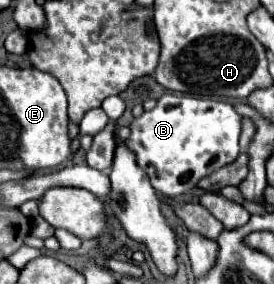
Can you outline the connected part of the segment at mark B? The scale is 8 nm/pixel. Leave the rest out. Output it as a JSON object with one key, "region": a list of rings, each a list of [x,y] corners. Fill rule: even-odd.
{"region":[[[167,93],[151,111],[133,119],[129,127],[129,149],[135,151],[137,161],[151,177],[155,191],[165,197],[189,193],[199,179],[235,161],[239,155],[241,115],[225,101]]]}

